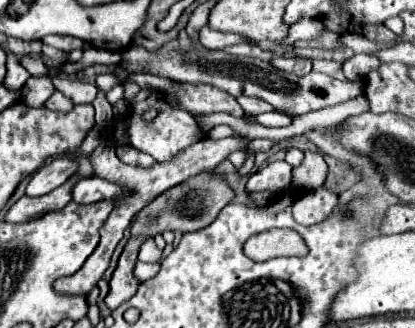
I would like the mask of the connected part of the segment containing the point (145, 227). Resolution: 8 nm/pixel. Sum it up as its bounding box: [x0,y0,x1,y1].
[106,170,234,310]

